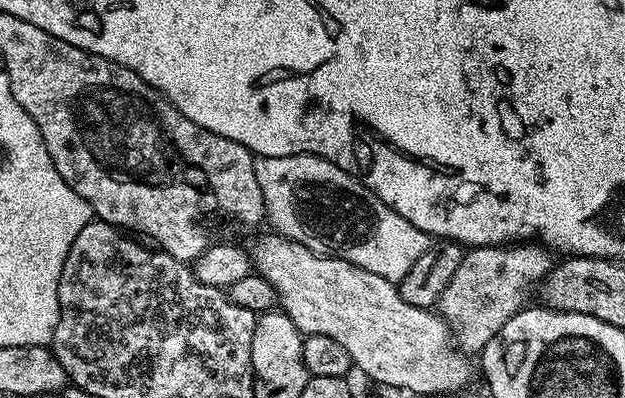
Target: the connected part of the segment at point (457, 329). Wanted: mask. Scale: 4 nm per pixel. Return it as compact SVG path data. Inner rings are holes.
M507 242L505 244L483 244L471 247L463 251L462 261L456 274L452 274L452 282L444 288L444 294L440 294L436 305L437 315L441 316L450 329L450 335L458 349L467 354L480 354L492 338L523 308L531 303L530 295L535 295L536 289L541 285L542 280L554 267L556 260L552 258L551 249L542 247L537 242Z

